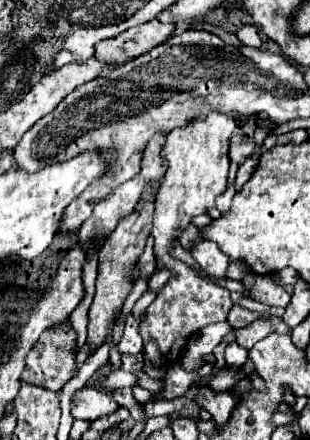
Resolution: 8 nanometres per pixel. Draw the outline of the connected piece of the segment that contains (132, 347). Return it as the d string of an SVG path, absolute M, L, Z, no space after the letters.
M131 314L127 316L123 336L117 347L121 354L136 355L142 352L143 340L138 332L140 321L134 319Z

